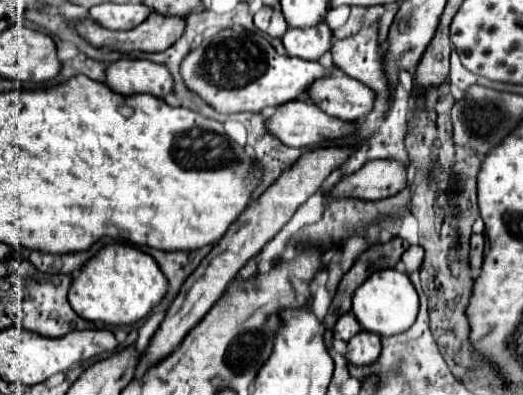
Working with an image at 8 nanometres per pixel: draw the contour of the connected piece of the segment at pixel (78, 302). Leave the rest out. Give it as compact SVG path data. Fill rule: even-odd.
M111 243L103 247L83 269L81 275L73 279L69 289L69 303L77 315L93 323L105 323L111 327L133 325L135 321L147 317L147 313L163 301L167 295L169 281L161 273L155 259L133 247Z

